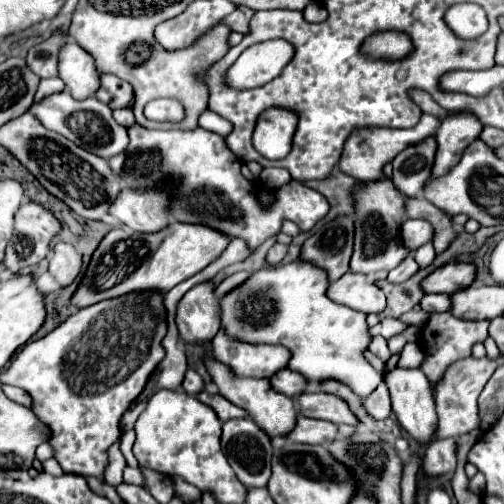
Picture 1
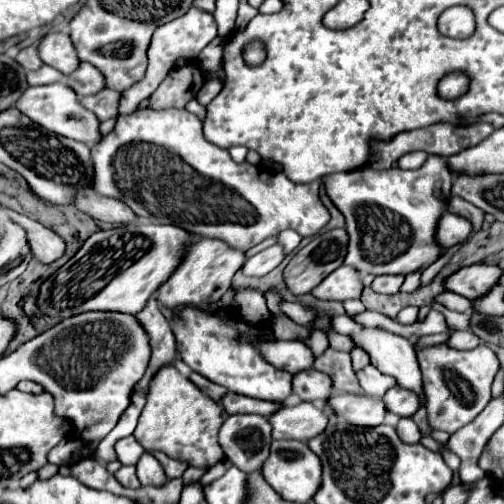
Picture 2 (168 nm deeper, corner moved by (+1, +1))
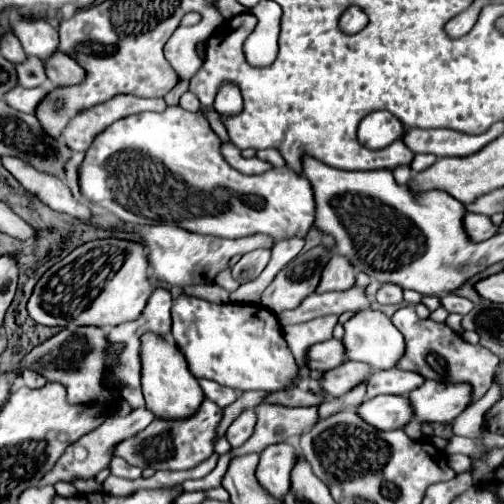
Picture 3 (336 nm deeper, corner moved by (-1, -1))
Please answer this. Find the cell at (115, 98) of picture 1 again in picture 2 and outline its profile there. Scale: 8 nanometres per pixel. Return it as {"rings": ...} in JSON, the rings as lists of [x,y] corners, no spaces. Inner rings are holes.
{"rings":[[[79,63],[79,69],[75,69],[71,77],[65,77],[65,81],[71,85],[71,89],[75,89],[75,93],[79,93],[79,97],[93,95],[105,89],[103,75],[91,63]]]}

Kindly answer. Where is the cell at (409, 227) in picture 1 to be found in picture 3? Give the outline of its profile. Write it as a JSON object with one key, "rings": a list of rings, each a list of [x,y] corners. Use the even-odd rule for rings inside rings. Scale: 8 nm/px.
{"rings":[[[467,213],[465,219],[463,219],[463,227],[469,235],[471,241],[485,241],[489,237],[493,237],[499,229],[491,223],[489,217],[485,215],[473,215],[473,213]]]}

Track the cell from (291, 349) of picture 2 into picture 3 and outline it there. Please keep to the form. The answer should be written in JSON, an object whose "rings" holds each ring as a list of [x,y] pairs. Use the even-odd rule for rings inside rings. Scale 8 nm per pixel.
{"rings":[[[331,339],[325,343],[317,343],[307,349],[305,355],[305,365],[309,371],[329,371],[333,367],[339,367],[345,361],[345,349],[341,347],[341,341]]]}

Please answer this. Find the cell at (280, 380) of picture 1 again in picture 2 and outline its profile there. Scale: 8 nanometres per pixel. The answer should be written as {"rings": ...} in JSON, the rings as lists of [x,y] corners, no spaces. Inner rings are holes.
{"rings":[[[305,369],[293,375],[293,393],[301,401],[325,401],[333,393],[333,381],[317,369]]]}

